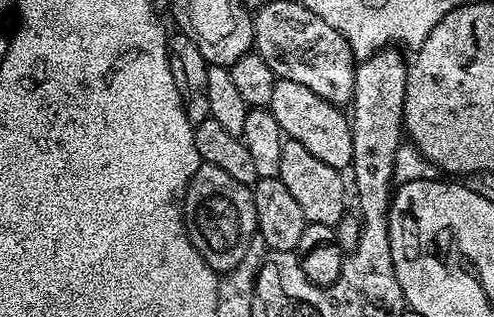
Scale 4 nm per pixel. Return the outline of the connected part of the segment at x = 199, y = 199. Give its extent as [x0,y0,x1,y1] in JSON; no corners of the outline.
[182,165,258,272]

